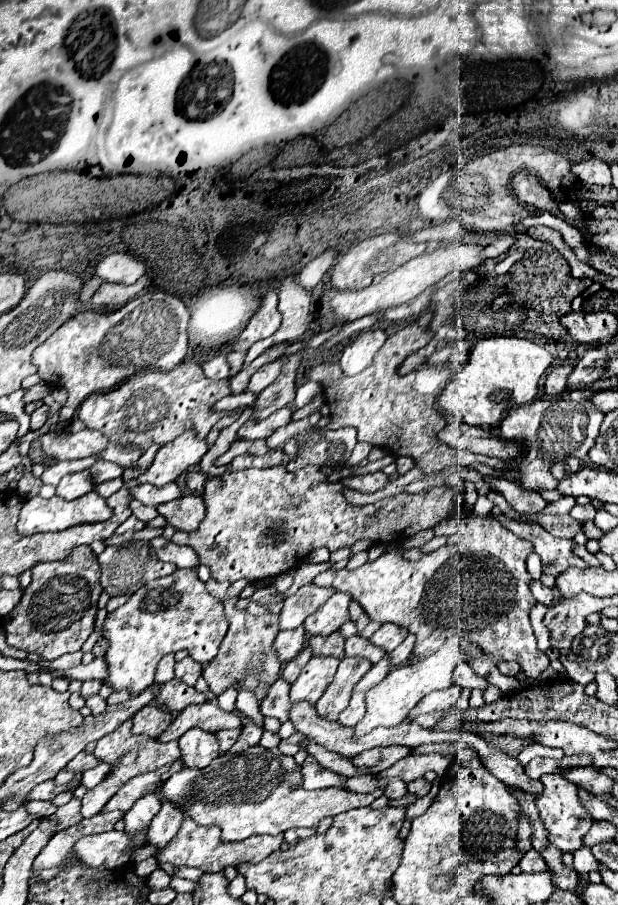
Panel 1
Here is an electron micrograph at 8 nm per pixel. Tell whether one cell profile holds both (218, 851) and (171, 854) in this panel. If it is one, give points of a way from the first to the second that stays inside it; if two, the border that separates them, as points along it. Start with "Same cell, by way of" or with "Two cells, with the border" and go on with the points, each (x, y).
Same cell, by way of (215, 854), (198, 847)

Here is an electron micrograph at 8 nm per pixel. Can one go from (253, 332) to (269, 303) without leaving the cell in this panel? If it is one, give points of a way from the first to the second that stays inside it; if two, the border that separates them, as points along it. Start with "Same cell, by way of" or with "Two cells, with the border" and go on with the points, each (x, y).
Same cell, by way of (259, 318)

